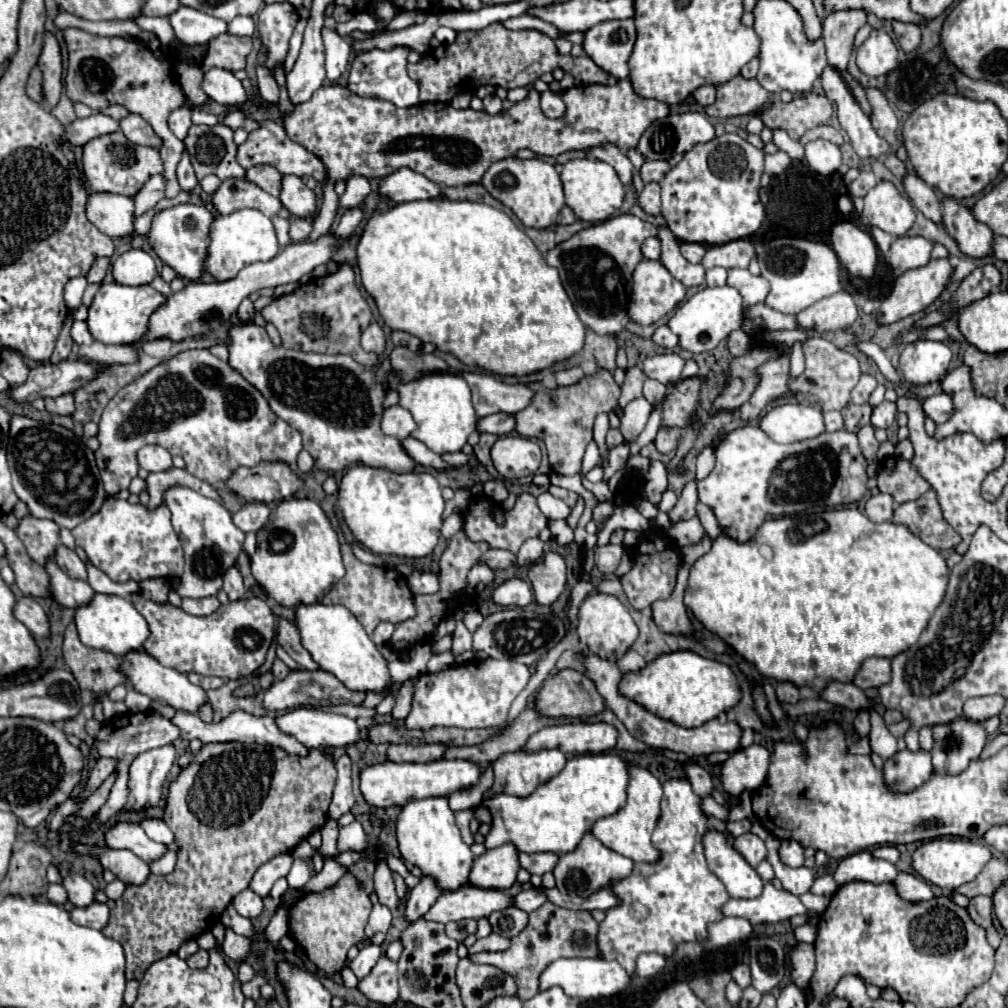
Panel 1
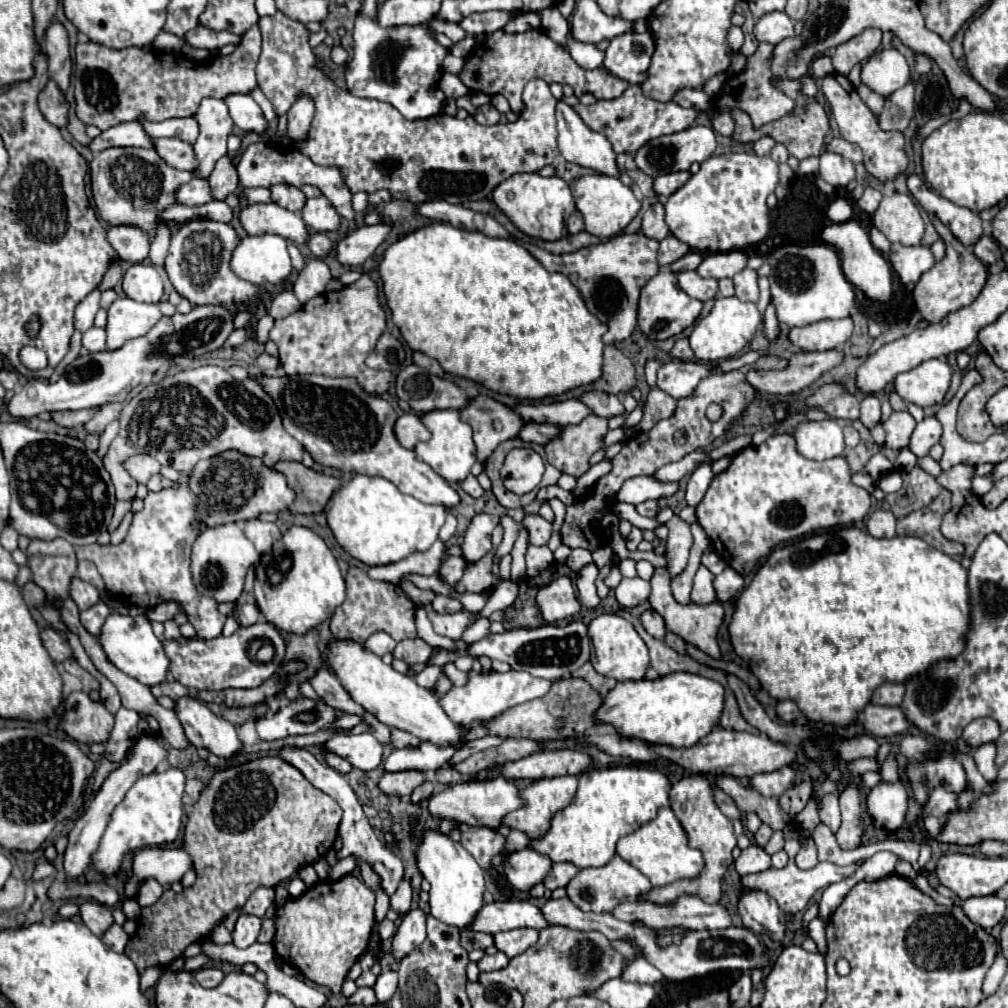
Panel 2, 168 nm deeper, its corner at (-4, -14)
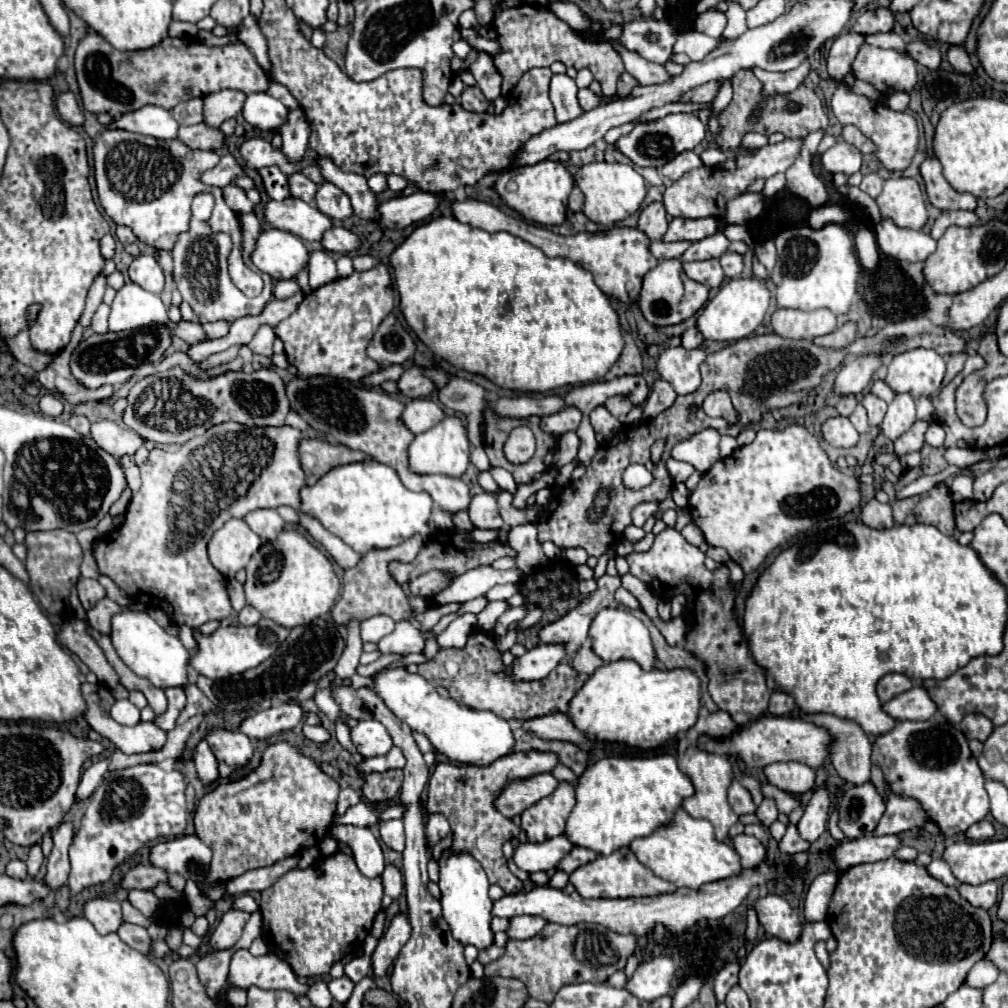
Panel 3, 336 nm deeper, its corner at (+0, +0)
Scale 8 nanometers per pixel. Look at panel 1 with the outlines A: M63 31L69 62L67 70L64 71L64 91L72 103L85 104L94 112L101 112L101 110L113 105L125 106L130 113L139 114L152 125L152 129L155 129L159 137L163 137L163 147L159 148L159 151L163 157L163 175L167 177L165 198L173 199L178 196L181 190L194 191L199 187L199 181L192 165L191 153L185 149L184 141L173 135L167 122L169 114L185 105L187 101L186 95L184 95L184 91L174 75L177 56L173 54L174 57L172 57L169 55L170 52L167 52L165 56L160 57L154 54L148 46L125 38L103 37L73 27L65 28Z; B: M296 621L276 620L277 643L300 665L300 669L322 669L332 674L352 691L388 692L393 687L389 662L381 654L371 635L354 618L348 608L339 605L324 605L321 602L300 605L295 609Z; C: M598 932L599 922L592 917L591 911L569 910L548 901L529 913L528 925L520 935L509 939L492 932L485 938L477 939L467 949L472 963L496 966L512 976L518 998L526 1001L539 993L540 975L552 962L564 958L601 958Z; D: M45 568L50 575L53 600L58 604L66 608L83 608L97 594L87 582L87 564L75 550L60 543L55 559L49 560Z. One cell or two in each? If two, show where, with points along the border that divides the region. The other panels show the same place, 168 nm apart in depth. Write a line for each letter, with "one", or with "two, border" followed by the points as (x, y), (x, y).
A: two, border (184, 148), (180, 153), (180, 159), (175, 169), (176, 179), (181, 189)
B: two, border (295, 623), (301, 644), (320, 668)
C: two, border (510, 939), (506, 949), (479, 951), (469, 954)
D: two, border (54, 560), (71, 577), (86, 581)

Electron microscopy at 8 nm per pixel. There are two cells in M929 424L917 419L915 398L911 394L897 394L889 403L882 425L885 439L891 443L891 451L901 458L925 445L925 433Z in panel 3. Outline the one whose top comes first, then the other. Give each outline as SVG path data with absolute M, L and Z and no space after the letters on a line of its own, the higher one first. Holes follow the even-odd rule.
M897 394L889 403L882 425L879 426L885 439L892 443L917 422L915 398L911 394Z
M917 419L905 434L899 436L896 441L891 443L891 451L901 458L906 454L911 454L914 451L921 451L925 445L925 433L929 424L923 420Z

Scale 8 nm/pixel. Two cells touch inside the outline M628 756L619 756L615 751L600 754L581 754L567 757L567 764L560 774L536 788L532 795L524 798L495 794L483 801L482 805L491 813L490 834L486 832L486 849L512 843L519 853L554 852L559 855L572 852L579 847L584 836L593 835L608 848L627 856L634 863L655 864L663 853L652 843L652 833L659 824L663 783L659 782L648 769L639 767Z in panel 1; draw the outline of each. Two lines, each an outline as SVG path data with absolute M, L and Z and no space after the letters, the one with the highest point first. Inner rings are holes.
M615 751L600 752L600 754L581 754L567 757L567 764L560 774L550 781L536 788L532 795L524 798L509 796L509 794L495 794L483 801L482 805L491 813L490 834L486 832L486 849L496 848L502 844L512 843L519 849L519 853L554 852L559 855L572 852L579 847L584 836L591 835L597 820L607 818L619 812L627 801L627 786L630 781L630 770L635 764L628 756L619 756Z
M635 763L630 770L626 804L616 814L597 820L592 828L591 835L614 852L627 856L634 863L655 864L663 856L663 853L659 848L656 848L651 839L652 833L659 824L662 796L663 783L659 782L648 769L639 767Z

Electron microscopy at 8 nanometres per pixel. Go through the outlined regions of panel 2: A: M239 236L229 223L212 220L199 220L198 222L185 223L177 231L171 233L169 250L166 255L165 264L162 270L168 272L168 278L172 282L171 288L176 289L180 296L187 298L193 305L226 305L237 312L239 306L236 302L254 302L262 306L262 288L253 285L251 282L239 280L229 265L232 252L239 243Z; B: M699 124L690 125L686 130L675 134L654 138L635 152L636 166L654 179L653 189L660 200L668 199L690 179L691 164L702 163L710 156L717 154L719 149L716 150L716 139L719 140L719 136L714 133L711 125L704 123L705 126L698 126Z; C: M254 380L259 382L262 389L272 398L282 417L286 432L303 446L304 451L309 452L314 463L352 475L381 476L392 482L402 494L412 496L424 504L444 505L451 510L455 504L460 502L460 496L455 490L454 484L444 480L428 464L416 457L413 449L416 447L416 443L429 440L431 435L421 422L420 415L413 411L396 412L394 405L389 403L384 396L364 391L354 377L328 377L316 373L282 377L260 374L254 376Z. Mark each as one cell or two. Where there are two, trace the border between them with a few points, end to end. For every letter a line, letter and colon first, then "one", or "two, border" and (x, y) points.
A: one
B: two, border (688, 171), (672, 171), (658, 175), (654, 179)
C: two, border (400, 413), (394, 422), (394, 437), (404, 447), (412, 449)

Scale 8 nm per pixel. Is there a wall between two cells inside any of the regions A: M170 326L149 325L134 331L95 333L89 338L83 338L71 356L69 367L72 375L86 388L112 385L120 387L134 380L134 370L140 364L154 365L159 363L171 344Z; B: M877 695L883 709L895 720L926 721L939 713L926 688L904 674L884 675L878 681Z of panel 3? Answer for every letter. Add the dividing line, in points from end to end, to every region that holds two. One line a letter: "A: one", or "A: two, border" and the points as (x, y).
A: one
B: two, border (914, 682), (906, 691), (895, 695), (883, 705)

